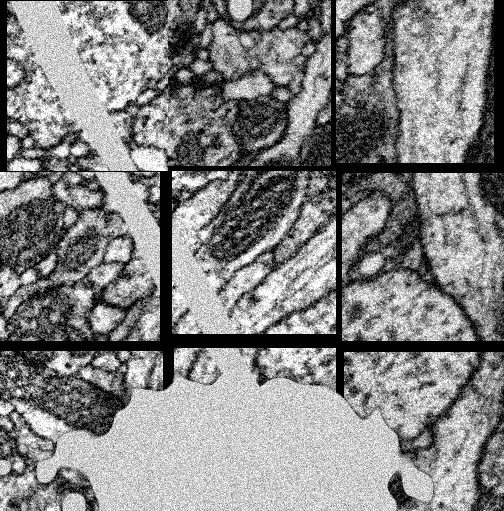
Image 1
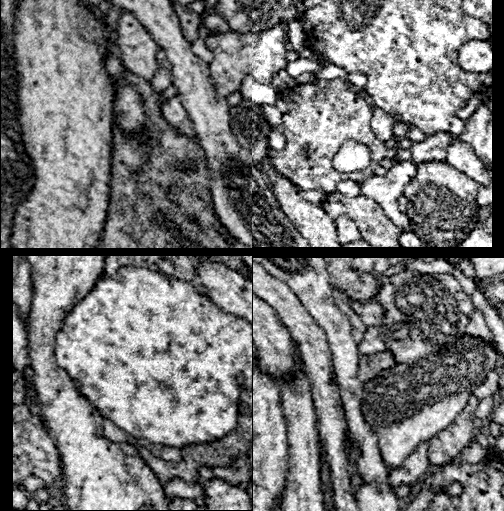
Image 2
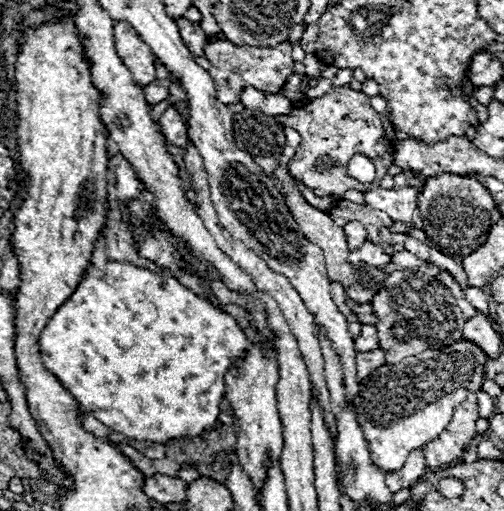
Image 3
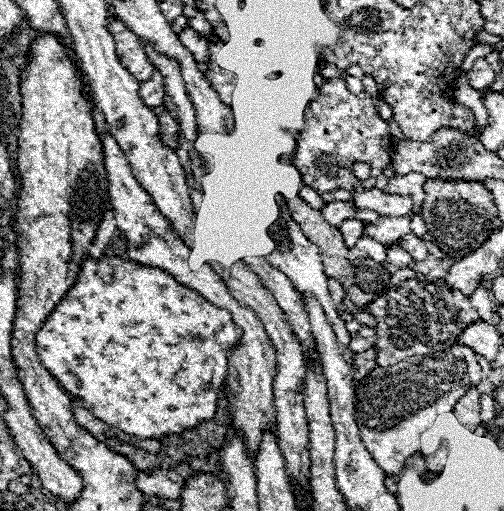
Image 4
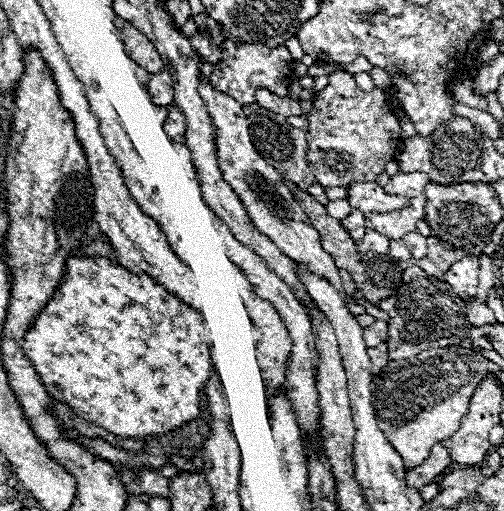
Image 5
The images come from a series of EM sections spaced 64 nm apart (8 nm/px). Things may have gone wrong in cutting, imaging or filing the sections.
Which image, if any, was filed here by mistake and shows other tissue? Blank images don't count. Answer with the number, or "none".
none

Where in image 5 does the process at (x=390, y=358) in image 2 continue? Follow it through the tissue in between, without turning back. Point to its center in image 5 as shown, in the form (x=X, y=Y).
(x=380, y=356)

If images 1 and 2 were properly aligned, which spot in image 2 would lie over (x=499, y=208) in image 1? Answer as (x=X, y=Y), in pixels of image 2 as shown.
(x=23, y=204)

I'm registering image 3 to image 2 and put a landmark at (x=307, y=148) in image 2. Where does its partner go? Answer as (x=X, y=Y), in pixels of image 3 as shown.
(x=319, y=157)

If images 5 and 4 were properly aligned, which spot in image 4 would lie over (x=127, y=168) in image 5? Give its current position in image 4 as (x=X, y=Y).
(x=140, y=163)

